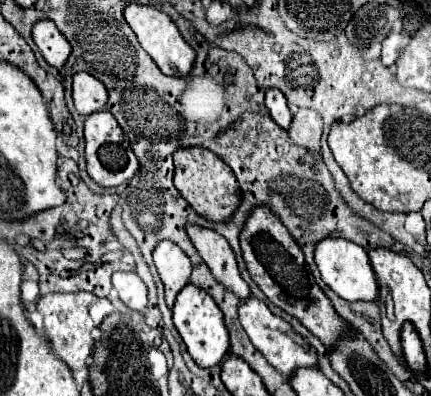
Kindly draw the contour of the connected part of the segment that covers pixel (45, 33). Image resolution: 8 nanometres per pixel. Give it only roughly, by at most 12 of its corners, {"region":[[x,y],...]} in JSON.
{"region":[[49,18],[33,26],[33,42],[57,70],[71,44]]}

